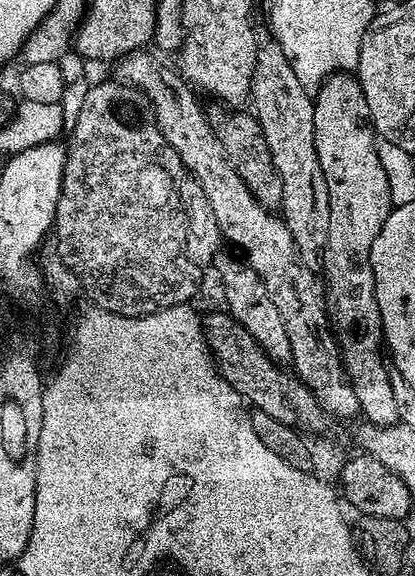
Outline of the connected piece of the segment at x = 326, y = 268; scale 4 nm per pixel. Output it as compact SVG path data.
M336 72L328 74L316 90L319 91L314 91L313 94L313 101L315 104L315 107L313 108L313 136L315 137L315 147L317 148L317 160L321 164L321 172L325 176L325 184L329 188L329 240L325 244L323 257L321 259L321 267L323 266L323 274L321 270L321 278L325 283L325 305L327 308L327 317L329 319L329 325L339 343L343 366L347 370L347 377L351 386L357 392L357 400L359 401L359 409L362 417L366 419L366 421L372 422L374 426L393 426L399 421L399 413L397 412L397 399L393 396L393 384L391 383L389 362L385 357L384 351L379 351L379 345L381 348L385 341L382 317L379 315L378 300L375 295L374 272L371 270L371 249L373 248L373 242L376 240L377 234L381 232L381 228L385 225L386 218L393 209L389 180L386 178L385 168L382 167L377 148L375 147L377 135L371 124L369 104L365 104L365 92L361 92L361 84L359 83L358 77L351 72Z

